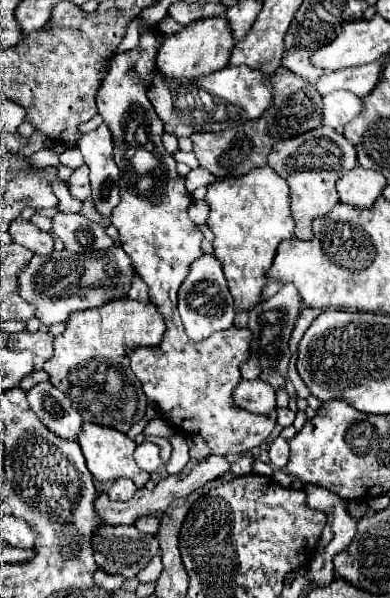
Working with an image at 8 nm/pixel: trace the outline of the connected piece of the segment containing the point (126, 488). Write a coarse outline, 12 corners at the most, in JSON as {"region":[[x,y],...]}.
{"region":[[120,478],[106,490],[112,502],[130,500],[138,488]]}

